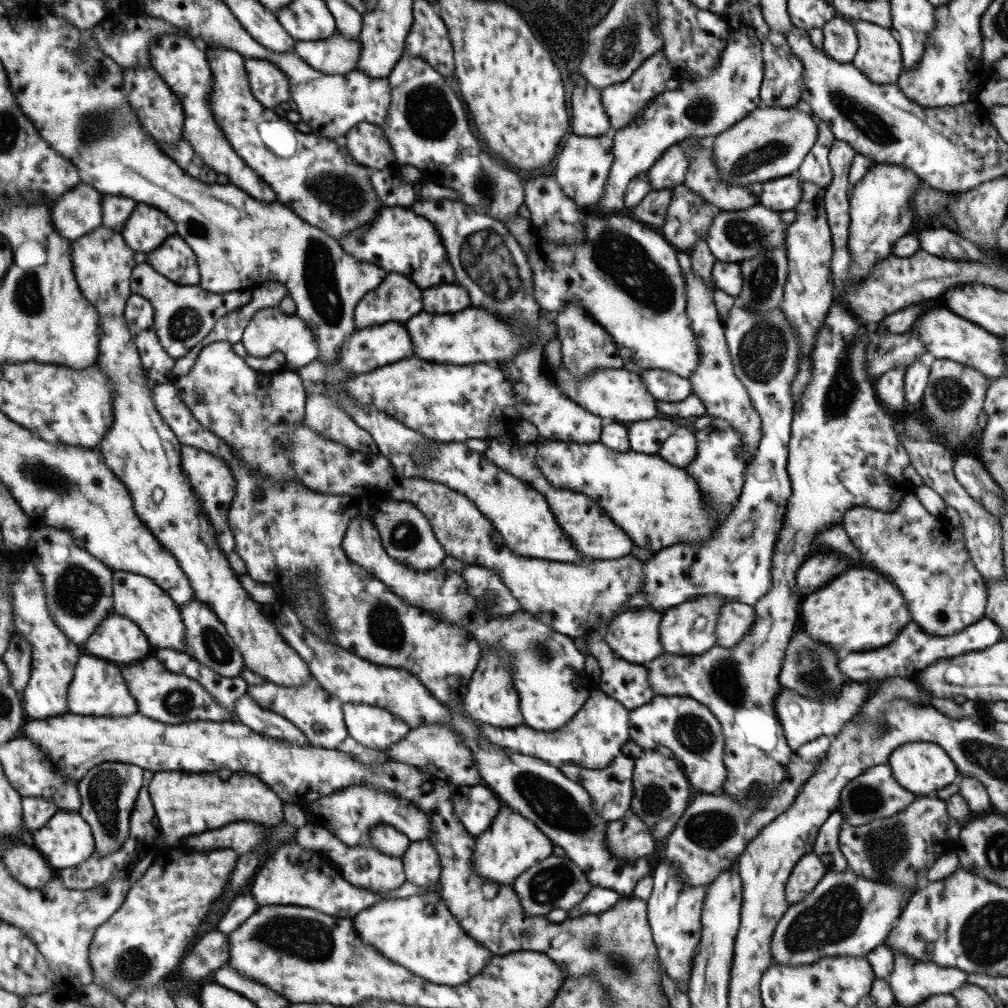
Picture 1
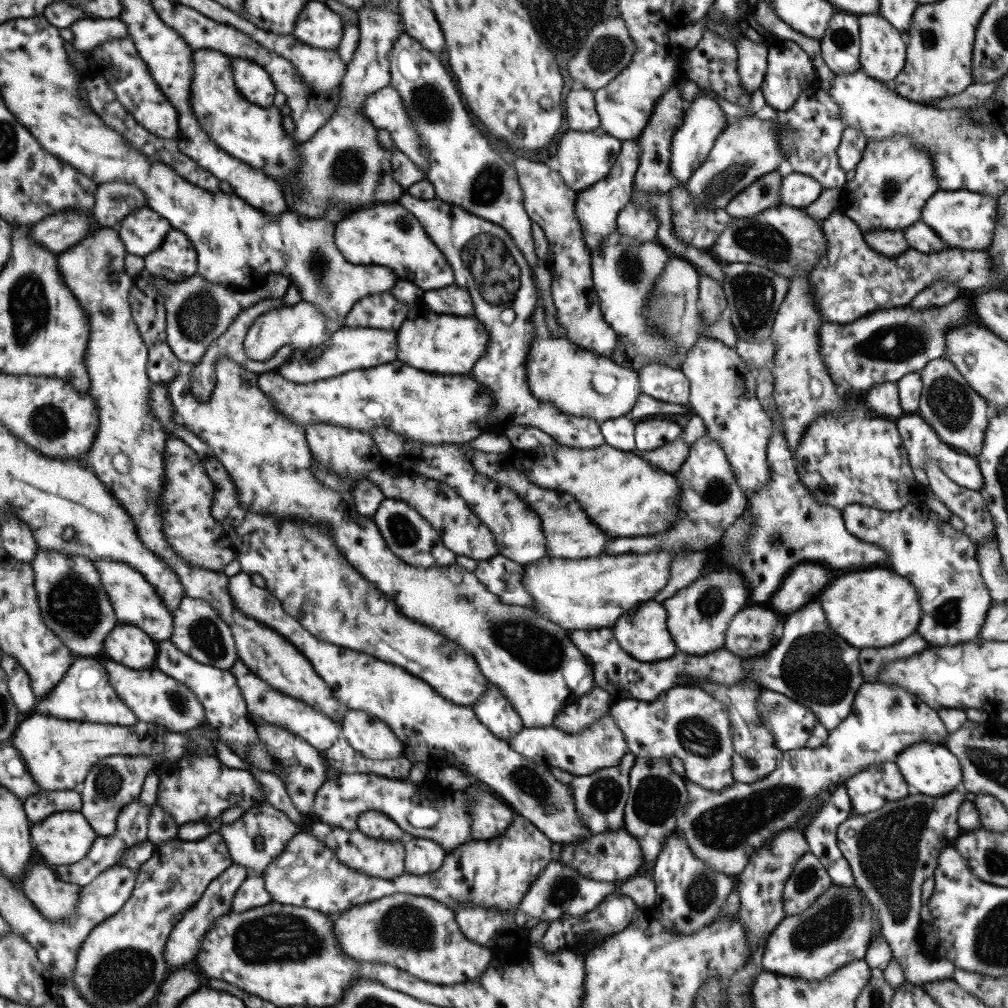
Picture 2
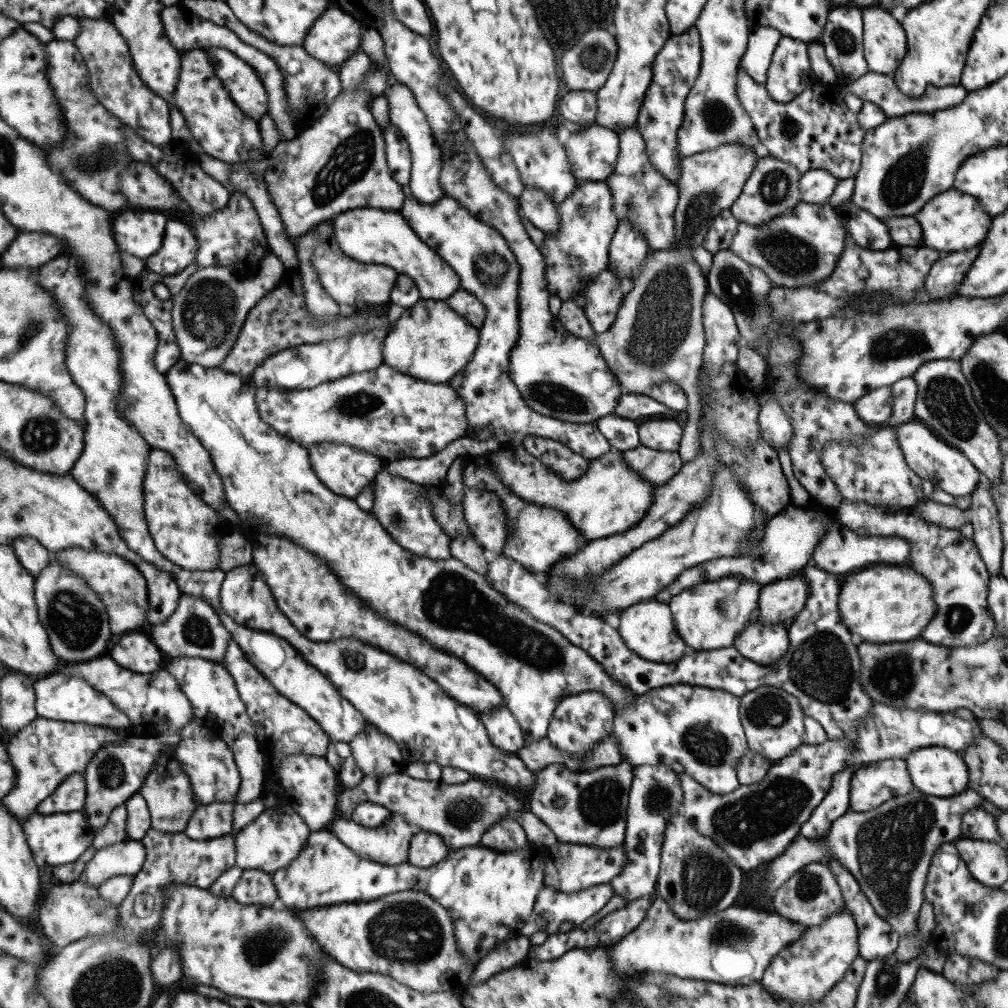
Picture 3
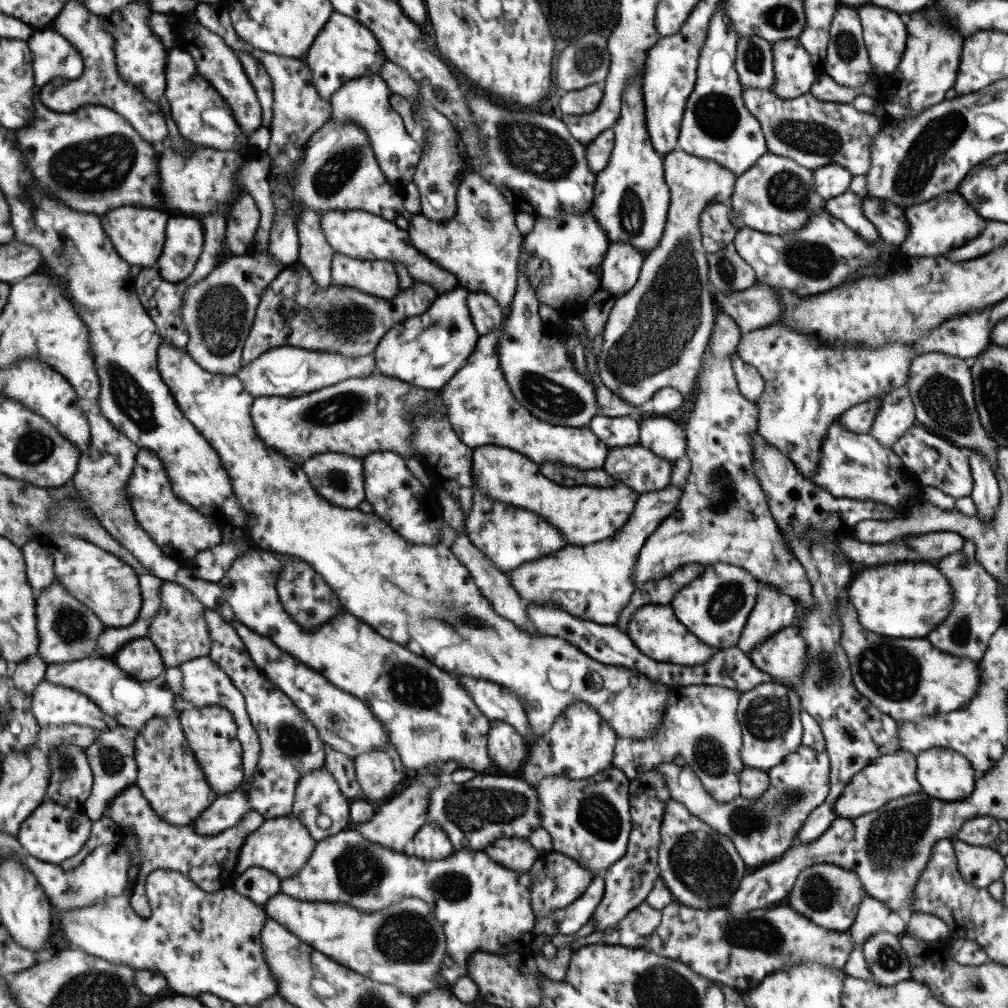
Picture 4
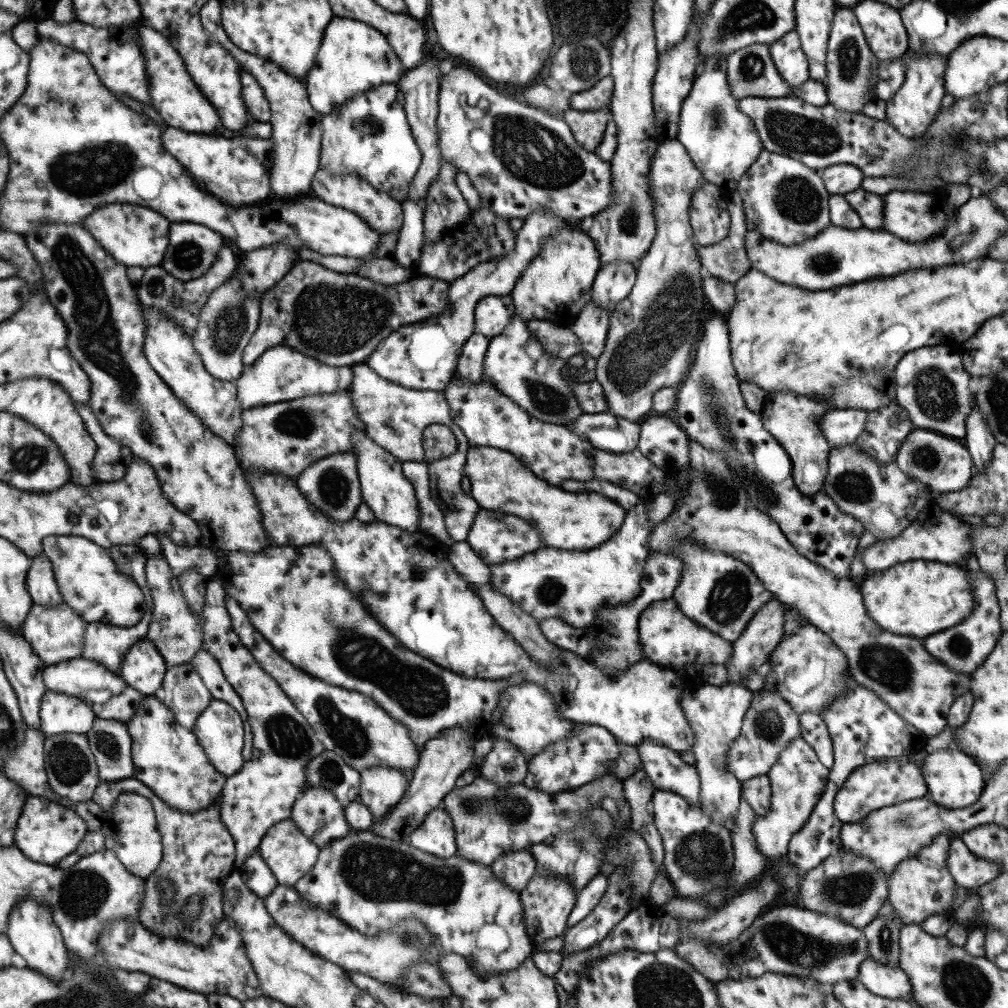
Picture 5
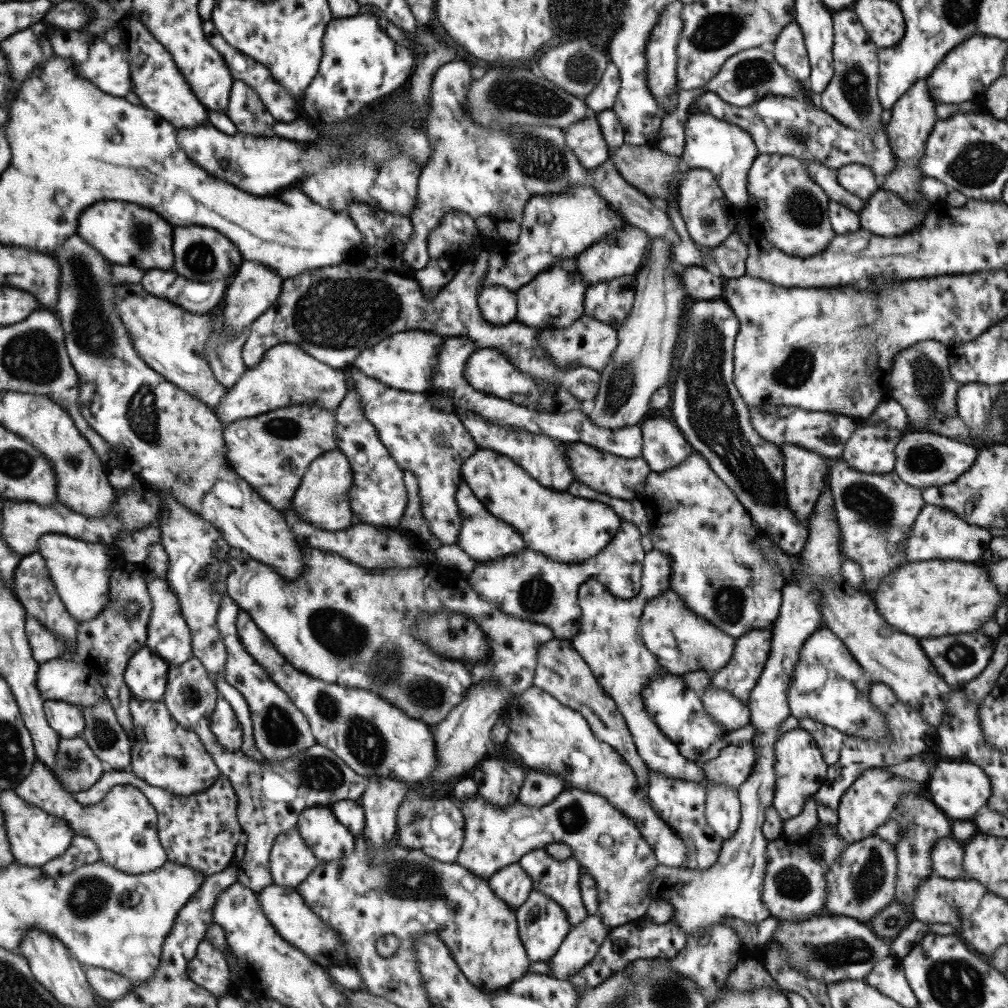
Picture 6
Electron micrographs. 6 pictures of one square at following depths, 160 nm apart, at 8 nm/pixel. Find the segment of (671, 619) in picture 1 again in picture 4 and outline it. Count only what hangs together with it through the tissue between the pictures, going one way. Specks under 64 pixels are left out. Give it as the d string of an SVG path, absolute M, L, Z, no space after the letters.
M727 563L701 565L704 567L702 572L689 578L674 594L669 605L677 620L704 645L714 650L735 647L761 584L747 571Z

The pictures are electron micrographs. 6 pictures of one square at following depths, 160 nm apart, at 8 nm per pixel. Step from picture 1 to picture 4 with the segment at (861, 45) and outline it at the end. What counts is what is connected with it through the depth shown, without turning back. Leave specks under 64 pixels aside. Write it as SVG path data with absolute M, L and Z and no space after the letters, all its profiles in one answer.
M867 3L856 8L862 41L875 76L886 80L905 50L906 28L899 15Z

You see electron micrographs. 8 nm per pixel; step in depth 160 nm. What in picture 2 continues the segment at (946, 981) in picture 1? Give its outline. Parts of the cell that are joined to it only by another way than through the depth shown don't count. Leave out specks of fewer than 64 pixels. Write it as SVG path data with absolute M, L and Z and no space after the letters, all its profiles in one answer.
M956 790L940 797L929 798L923 794L911 794L911 796L905 796L898 801L886 802L882 808L865 815L851 810L850 815L840 826L837 826L836 830L837 848L850 866L854 886L862 891L866 904L874 910L880 932L891 949L892 958L897 961L903 972L904 982L921 988L928 982L951 979L953 970L955 970L953 964L948 960L935 960L923 952L918 924L920 905L922 904L920 901L921 885L926 878L932 876L939 850L953 846L955 839L963 832L958 829L955 820L957 809L963 801L963 794Z

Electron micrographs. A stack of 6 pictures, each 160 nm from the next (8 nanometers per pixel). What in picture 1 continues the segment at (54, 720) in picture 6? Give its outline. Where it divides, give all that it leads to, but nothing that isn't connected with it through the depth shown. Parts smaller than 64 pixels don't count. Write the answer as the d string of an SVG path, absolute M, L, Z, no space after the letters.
M81 656L74 666L72 680L67 690L67 713L80 716L129 717L137 713L137 706L123 682L119 668L97 660L93 656Z

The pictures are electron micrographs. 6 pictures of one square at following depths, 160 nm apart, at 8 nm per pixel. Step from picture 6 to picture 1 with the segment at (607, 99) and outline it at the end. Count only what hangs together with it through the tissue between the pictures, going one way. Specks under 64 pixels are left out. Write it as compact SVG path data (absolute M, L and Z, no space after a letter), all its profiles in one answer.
M581 82L581 88L575 88L573 94L569 96L568 108L570 112L570 132L574 135L588 137L610 135L610 124L600 101L600 89L593 88L591 85Z

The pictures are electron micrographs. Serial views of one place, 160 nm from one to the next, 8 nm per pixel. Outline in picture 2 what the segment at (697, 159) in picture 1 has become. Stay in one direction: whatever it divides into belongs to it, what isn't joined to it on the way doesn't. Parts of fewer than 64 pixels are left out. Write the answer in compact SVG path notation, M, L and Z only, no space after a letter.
M779 171L763 174L749 188L729 198L724 209L730 218L755 217L759 212L779 205Z

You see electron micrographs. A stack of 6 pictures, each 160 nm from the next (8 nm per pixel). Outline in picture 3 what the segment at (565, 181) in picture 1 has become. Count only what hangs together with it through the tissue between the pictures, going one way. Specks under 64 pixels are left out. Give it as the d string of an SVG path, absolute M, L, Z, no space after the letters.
M589 124L585 129L571 133L563 144L573 176L583 181L602 181L611 174L618 155L618 133L601 126Z

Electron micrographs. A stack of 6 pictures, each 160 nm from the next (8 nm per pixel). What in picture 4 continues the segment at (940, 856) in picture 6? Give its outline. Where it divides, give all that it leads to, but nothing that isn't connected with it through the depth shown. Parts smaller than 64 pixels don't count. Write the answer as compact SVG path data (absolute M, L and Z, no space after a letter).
M959 839L952 840L956 869L965 883L978 890L986 889L999 880L1003 869L1003 857L989 847L969 845Z

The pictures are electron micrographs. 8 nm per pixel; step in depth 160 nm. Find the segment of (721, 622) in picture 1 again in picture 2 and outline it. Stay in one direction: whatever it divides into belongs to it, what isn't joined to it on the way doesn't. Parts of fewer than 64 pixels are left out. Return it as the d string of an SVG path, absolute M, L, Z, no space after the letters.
M749 604L733 615L722 646L742 658L762 654L772 647L778 624L778 614L773 610Z

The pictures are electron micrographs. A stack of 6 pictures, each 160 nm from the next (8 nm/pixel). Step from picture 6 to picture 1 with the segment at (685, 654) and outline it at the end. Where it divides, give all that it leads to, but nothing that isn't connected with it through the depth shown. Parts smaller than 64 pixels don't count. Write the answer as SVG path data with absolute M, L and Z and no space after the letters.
M638 607L614 615L603 632L604 641L617 658L644 665L664 652L659 642L662 614Z

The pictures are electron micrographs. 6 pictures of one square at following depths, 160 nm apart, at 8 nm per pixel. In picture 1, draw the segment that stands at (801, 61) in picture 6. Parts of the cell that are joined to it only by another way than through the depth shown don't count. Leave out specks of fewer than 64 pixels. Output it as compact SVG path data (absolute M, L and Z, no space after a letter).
M770 31L762 41L763 74L758 92L762 107L796 106L804 93L804 68L791 52L783 33Z

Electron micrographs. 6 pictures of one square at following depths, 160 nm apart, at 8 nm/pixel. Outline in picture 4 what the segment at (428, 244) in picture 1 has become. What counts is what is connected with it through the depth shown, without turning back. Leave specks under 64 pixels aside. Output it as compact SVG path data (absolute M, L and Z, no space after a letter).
M327 210L319 212L319 225L321 232L325 234L327 245L332 251L337 252L345 257L356 258L366 261L389 261L402 262L405 270L411 279L419 284L427 284L431 286L431 290L435 290L438 295L448 293L455 290L459 285L457 279L441 269L438 264L421 255L410 242L406 230L400 230L395 226L394 222L384 220L383 218L368 214L361 210Z

